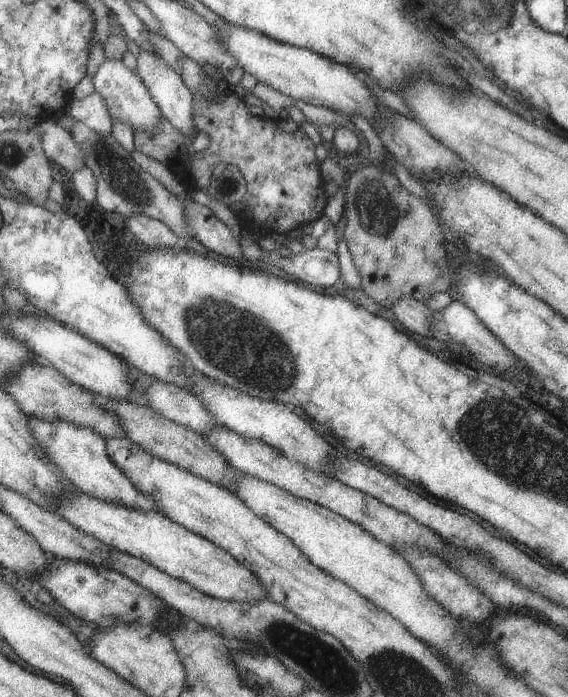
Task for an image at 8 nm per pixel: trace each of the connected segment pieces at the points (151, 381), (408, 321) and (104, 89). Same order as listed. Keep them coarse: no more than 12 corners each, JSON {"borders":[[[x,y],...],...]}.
{"borders":[[[125,364],[129,402],[203,432],[215,418],[195,396]],[[401,294],[387,310],[409,332],[427,334],[431,310]],[[103,58],[93,88],[111,120],[151,130],[155,102],[119,58]]]}

